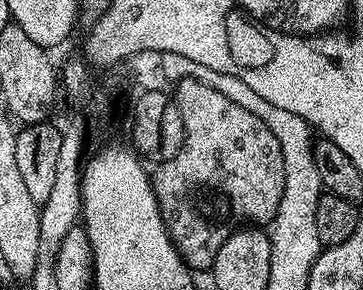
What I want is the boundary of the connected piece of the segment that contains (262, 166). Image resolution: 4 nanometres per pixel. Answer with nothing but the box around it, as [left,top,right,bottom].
[151,79,284,268]

